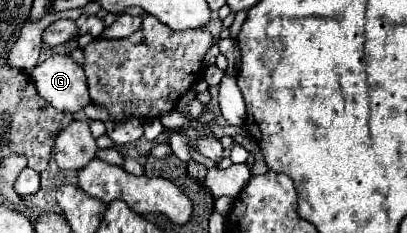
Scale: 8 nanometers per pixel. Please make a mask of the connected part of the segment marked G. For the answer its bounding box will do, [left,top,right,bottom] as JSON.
[31,55,90,113]

